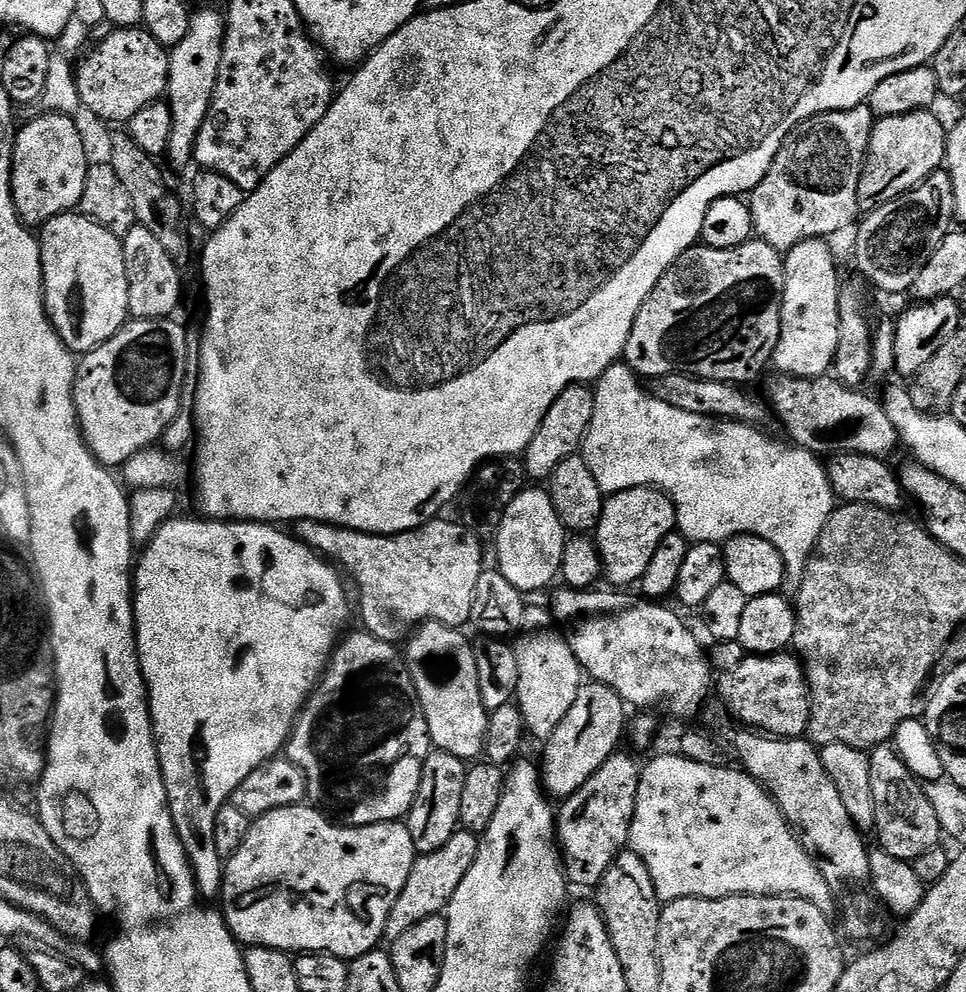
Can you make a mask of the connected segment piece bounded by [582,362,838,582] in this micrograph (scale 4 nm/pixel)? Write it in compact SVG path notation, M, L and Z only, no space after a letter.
M617 362L609 366L600 376L594 391L596 401L594 402L594 418L588 427L588 433L584 436L582 455L598 486L605 494L630 490L631 488L658 488L665 492L674 502L676 507L677 521L682 522L682 535L685 540L692 544L719 544L723 545L736 536L761 536L766 538L782 554L784 563L784 575L789 581L798 582L804 577L806 566L810 562L813 552L816 551L816 543L830 518L832 509L837 507L838 500L832 490L832 483L828 481L828 469L822 463L819 455L807 452L799 446L789 446L787 443L779 444L772 436L767 436L764 430L751 424L740 424L737 420L721 420L715 416L703 416L702 414L690 414L686 410L678 410L678 406L666 406L666 402L653 396L647 387L640 384L635 372L623 362Z

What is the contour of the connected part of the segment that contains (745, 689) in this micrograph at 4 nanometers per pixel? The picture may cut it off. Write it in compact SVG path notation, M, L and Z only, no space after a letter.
M787 651L774 652L771 656L748 654L741 664L736 664L724 677L719 677L718 692L724 708L734 719L748 730L777 738L800 738L807 733L808 719L812 713L812 700L808 696L808 680L804 676L804 666L799 656Z

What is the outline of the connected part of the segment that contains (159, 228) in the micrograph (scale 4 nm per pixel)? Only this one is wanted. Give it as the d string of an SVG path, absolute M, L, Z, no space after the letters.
M116 130L112 136L112 157L110 163L114 174L118 174L118 178L122 178L122 186L126 186L126 191L130 194L130 202L134 202L134 214L136 215L136 223L146 226L146 230L150 230L150 234L154 234L154 238L158 238L158 242L166 250L166 254L170 254L170 258L174 263L181 266L187 265L188 260L188 236L184 233L184 212L186 216L186 208L180 205L180 200L160 181L160 172L156 169L157 161L153 157L147 156L139 146L134 143L131 135L124 130Z

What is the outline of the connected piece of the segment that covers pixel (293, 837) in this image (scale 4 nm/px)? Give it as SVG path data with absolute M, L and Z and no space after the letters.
M295 804L289 808L279 808L270 810L270 814L257 816L248 825L248 834L242 846L233 856L227 857L224 869L224 886L222 889L222 915L228 923L237 941L244 946L255 946L258 948L277 948L279 952L289 954L327 954L336 956L345 962L357 960L359 956L364 956L367 952L373 951L377 947L376 943L384 940L384 927L390 918L390 910L402 894L406 886L406 878L410 878L410 870L414 866L417 858L414 838L410 838L410 830L407 823L391 820L385 824L364 823L361 828L345 826L343 823L336 822L331 824L322 813L316 808L308 808L304 804Z

